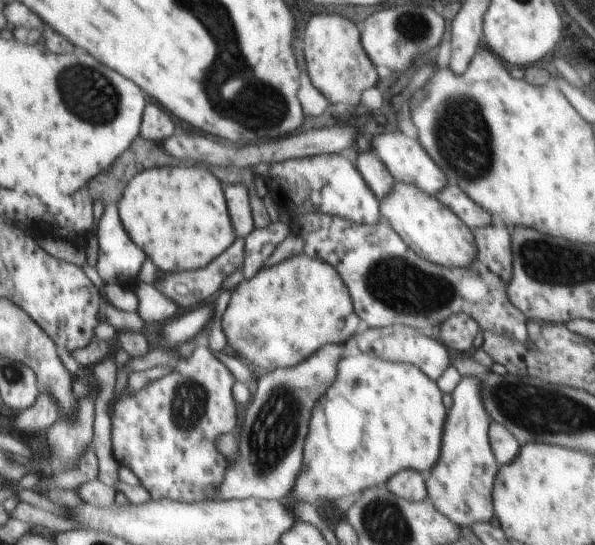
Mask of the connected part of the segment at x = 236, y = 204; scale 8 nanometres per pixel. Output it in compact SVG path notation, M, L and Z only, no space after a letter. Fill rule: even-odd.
M227 184L224 196L235 235L237 238L247 237L255 229L247 186L245 184Z

